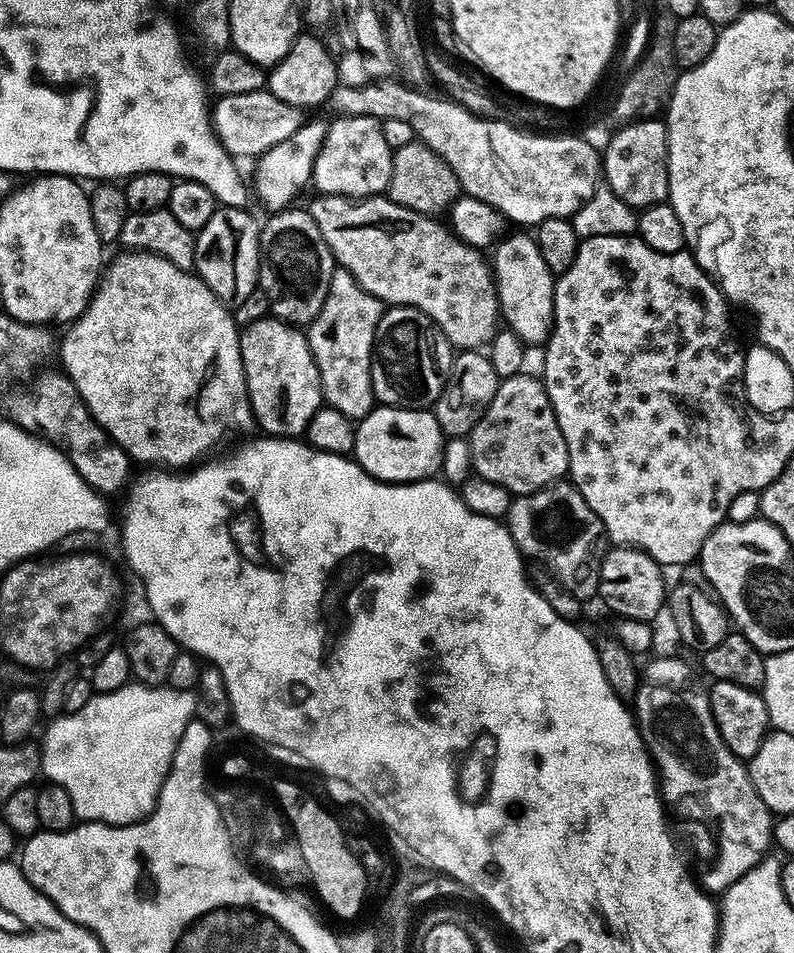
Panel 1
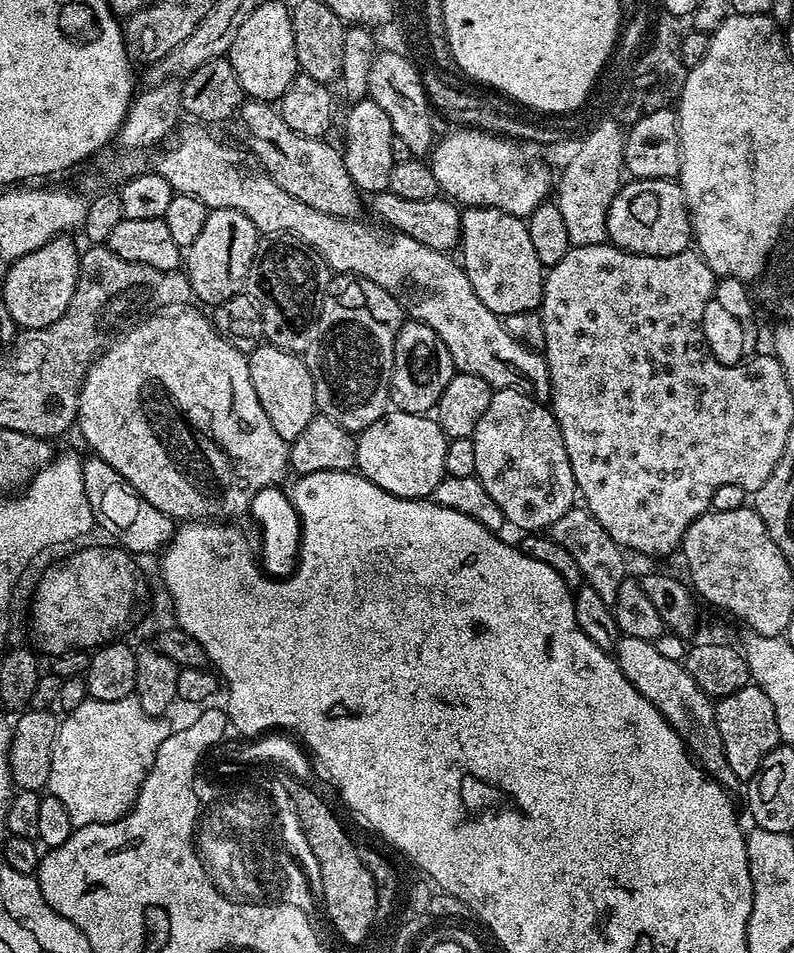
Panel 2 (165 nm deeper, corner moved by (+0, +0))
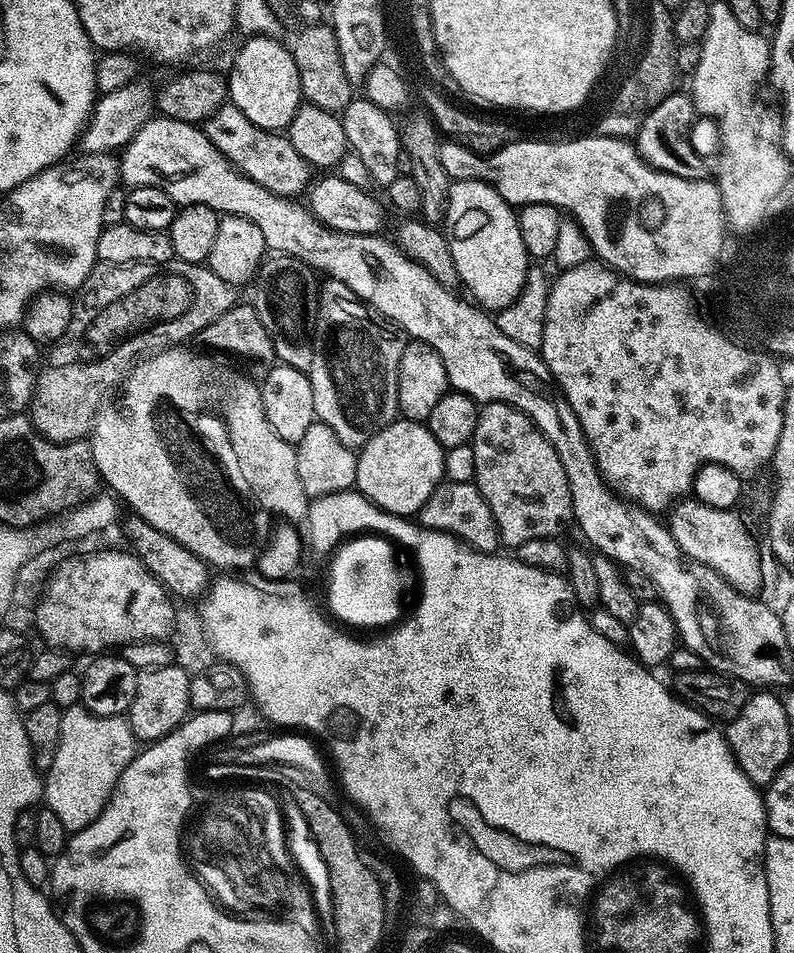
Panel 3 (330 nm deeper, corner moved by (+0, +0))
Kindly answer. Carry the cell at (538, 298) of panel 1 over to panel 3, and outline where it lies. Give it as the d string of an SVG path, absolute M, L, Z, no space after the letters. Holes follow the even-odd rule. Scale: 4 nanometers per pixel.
M458 180L448 185L446 235L457 274L485 309L510 306L528 277L530 257L522 246L516 221L517 209L508 204L485 180Z

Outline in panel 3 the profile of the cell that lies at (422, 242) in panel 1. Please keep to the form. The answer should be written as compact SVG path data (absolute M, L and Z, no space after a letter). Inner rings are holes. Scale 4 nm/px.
M225 102L209 120L204 121L202 127L215 148L246 178L258 182L258 186L266 186L266 190L289 198L299 197L309 187L314 176L313 169L302 158L302 154L298 154L298 150L294 150L287 135L268 132L264 128L254 126L254 122L250 122L250 118L246 118L246 114L242 114L242 110L235 108L231 102Z

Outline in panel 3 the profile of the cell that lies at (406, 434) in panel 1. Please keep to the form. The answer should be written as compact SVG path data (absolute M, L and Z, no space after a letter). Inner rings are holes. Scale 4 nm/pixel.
M397 418L391 424L386 425L374 438L370 438L359 449L356 461L356 488L367 500L373 500L382 510L386 510L395 516L415 517L420 508L434 494L434 490L445 479L444 474L444 449L430 434L427 423L419 420L406 420Z

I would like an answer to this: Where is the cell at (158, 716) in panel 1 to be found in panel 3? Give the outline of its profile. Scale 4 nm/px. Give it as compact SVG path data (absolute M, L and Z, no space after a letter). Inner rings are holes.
M81 703L63 709L62 734L52 764L46 769L43 803L50 810L54 810L54 814L58 814L62 826L66 826L70 834L81 832L86 826L90 826L90 822L94 822L94 818L98 818L98 814L102 814L117 782L120 781L120 775L126 770L126 766L137 751L137 738L124 716L99 716Z

